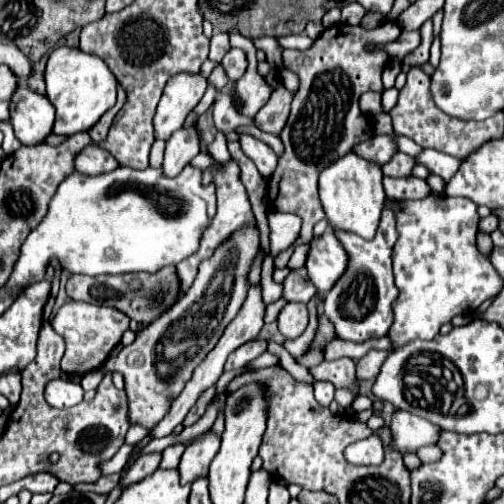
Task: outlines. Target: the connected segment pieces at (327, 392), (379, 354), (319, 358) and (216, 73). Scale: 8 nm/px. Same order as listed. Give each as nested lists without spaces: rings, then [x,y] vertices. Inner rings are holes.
[[[315,382],[313,388],[315,388],[315,400],[323,406],[329,406],[335,394],[335,388],[331,386],[331,382]]]
[[[369,350],[359,362],[357,362],[357,376],[359,378],[373,378],[379,374],[381,364],[387,360],[387,350]]]
[[[312,348],[305,355],[296,359],[298,364],[311,368],[324,360],[324,349]]]
[[[221,64],[211,72],[209,82],[213,82],[213,84],[217,86],[217,90],[221,90],[221,88],[229,82],[229,78],[227,78],[227,74],[225,74],[225,70],[223,70],[223,66],[221,66]]]

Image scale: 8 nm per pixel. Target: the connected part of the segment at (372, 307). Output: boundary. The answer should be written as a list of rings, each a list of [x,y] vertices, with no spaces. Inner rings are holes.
[[[395,200],[385,202],[381,222],[373,240],[363,240],[357,234],[335,230],[335,236],[343,244],[349,262],[347,262],[347,270],[335,282],[335,286],[329,290],[325,298],[325,316],[335,326],[335,334],[341,340],[365,342],[369,338],[383,338],[387,336],[393,324],[393,302],[399,296],[399,288],[393,282],[393,270],[391,270],[393,246],[399,238],[395,226],[397,222],[395,208],[397,208]]]

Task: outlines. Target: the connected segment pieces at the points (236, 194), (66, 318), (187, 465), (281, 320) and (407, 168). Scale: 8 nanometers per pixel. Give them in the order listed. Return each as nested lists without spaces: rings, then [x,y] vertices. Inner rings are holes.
[[[229,160],[229,162],[221,164],[221,168],[217,168],[217,166],[205,168],[205,170],[203,170],[203,186],[207,186],[207,184],[213,184],[213,186],[215,186],[217,214],[213,216],[213,220],[209,222],[209,226],[203,230],[197,252],[177,264],[179,280],[183,282],[183,292],[185,292],[185,290],[191,286],[191,282],[195,280],[197,266],[201,264],[201,260],[209,258],[209,256],[213,254],[215,246],[219,246],[219,242],[227,240],[227,238],[235,232],[235,228],[239,228],[239,226],[243,226],[243,224],[255,224],[255,218],[253,218],[253,212],[251,212],[251,204],[249,204],[245,186],[243,186],[243,182],[241,182],[241,178],[239,178],[239,164],[237,164],[235,160]]]
[[[67,302],[63,304],[55,318],[51,320],[57,334],[61,334],[67,342],[65,356],[61,360],[61,370],[73,376],[85,376],[91,370],[97,370],[107,360],[109,352],[121,342],[125,330],[129,330],[129,318],[119,310],[111,310],[107,306],[91,306],[85,302]]]
[[[205,432],[193,444],[187,446],[187,450],[181,458],[181,464],[179,464],[181,484],[191,484],[197,478],[205,478],[209,474],[209,464],[217,454],[219,444],[221,444],[219,436]]]
[[[301,302],[285,304],[285,308],[281,310],[281,314],[277,318],[277,324],[279,324],[279,330],[285,338],[301,336],[309,324],[307,304],[301,304]]]
[[[403,152],[395,154],[395,158],[391,158],[391,162],[383,164],[383,174],[391,176],[391,178],[407,178],[411,176],[411,170],[415,166],[415,160]]]

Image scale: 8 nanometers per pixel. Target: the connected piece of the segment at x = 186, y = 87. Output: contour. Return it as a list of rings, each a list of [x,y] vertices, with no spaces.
[[[175,74],[165,86],[153,118],[155,138],[169,140],[169,136],[183,126],[187,114],[199,104],[205,88],[207,80],[201,74]]]

